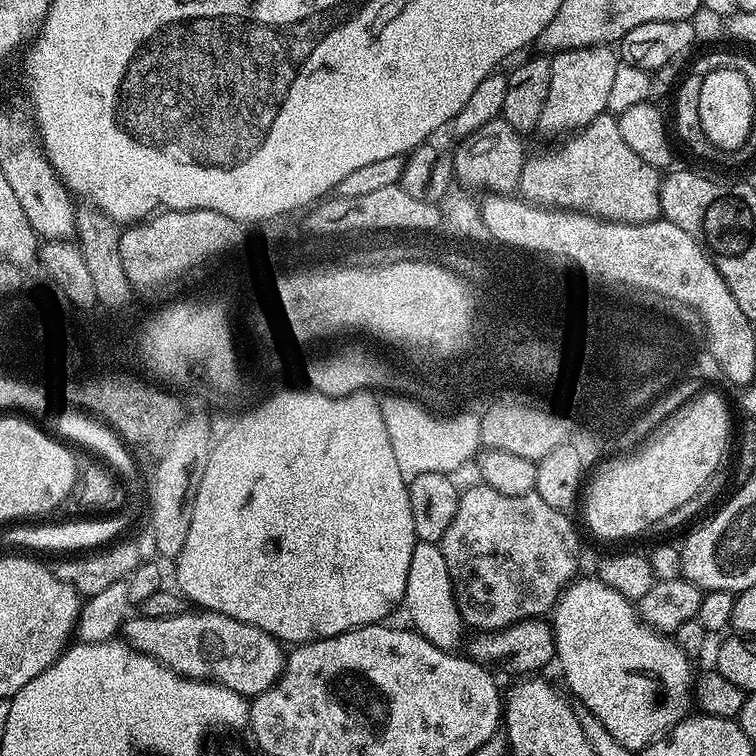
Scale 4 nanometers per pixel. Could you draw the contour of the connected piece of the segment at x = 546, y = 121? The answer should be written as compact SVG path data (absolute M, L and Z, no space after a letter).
M599 44L557 52L551 63L549 94L539 122L541 129L568 134L584 128L596 116L605 115L618 63L617 53L611 47Z

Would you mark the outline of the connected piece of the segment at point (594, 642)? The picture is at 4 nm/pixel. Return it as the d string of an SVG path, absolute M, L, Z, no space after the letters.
M595 575L583 578L577 578L564 589L564 593L556 601L556 607L550 613L550 623L554 629L556 637L556 655L555 663L560 663L560 672L564 675L564 680L568 683L569 688L579 703L584 704L588 710L596 718L598 722L602 722L602 726L606 726L606 730L610 730L610 734L614 737L614 742L622 742L622 746L626 746L626 750L630 754L639 754L648 744L653 744L659 736L669 732L685 716L689 715L694 708L694 671L692 672L693 661L687 654L676 645L675 639L671 635L657 632L655 628L644 623L640 619L640 613L637 605L633 601L627 600L622 594L618 594L618 590L614 590L610 586L606 586Z

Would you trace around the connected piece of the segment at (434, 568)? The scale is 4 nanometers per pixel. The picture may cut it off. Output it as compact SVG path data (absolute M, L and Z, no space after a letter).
M422 540L414 546L414 555L410 558L410 570L406 574L406 594L402 608L403 611L408 611L408 616L412 619L411 627L434 646L449 650L459 649L460 639L462 639L461 644L465 639L466 625L459 612L450 571L447 569L439 544Z

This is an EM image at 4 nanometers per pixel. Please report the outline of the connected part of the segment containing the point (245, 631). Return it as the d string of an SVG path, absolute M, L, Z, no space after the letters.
M185 610L179 616L170 618L146 618L136 614L124 621L122 636L131 648L137 648L142 654L154 658L178 675L191 680L210 680L213 684L226 686L245 698L255 698L258 694L270 690L270 686L274 686L284 673L285 645L266 630L250 626L246 622L238 622L226 614L207 610Z

